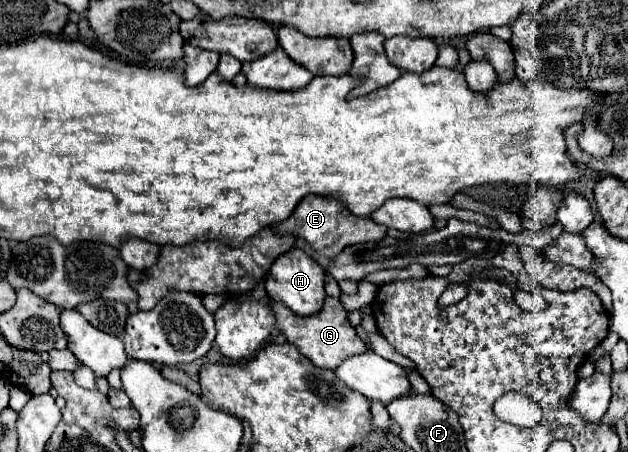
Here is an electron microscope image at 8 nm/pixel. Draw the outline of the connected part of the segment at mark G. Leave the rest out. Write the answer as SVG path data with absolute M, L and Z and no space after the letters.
M327 297L323 309L317 315L309 315L309 317L295 315L283 303L273 303L273 309L275 309L275 317L277 317L277 329L283 331L285 337L287 337L287 341L293 343L295 347L299 347L299 351L307 359L311 359L311 363L315 363L317 367L337 369L343 359L367 351L367 345L357 335L355 327L349 323L345 307L335 297Z

